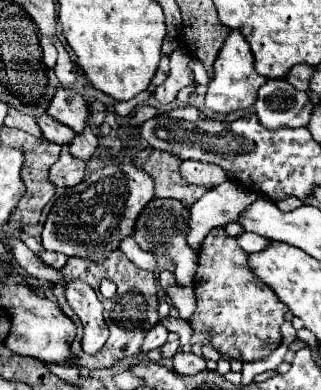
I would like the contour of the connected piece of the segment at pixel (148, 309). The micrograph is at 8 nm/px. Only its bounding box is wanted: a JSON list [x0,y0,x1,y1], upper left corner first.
[53,251,161,369]

